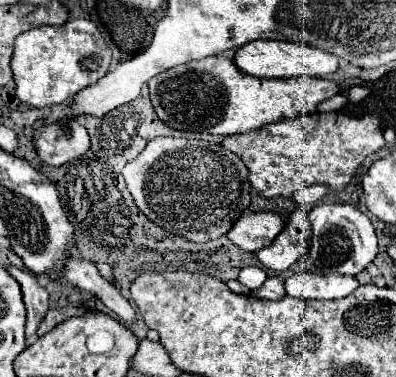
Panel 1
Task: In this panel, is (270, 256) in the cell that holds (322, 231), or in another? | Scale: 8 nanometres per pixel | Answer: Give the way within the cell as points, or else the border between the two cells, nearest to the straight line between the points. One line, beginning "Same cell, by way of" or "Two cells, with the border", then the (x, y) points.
Two cells, with the border (298, 264), (300, 258), (308, 252), (311, 246), (312, 227), (308, 214)

